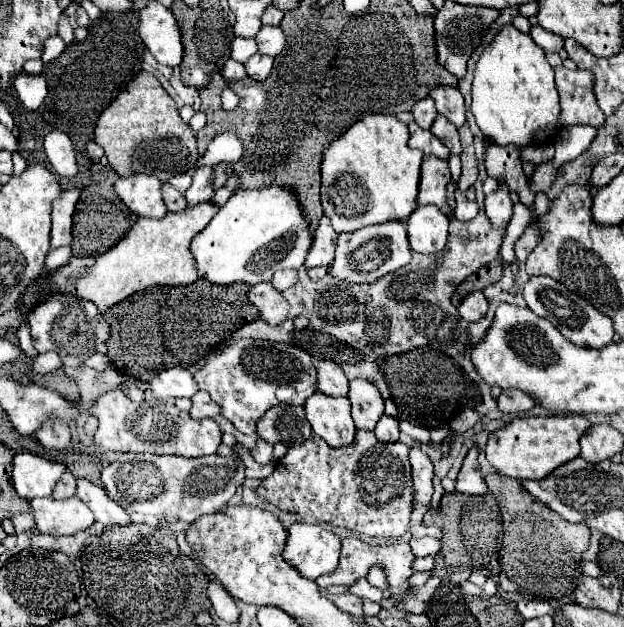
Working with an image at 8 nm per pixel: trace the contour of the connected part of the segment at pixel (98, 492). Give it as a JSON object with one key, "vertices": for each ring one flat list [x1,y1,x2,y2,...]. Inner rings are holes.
{"vertices":[[87,479,77,481,77,497,93,511,95,521,99,521,103,527,111,525,127,525,131,519,123,507,119,507,111,497,107,497,107,491]]}

